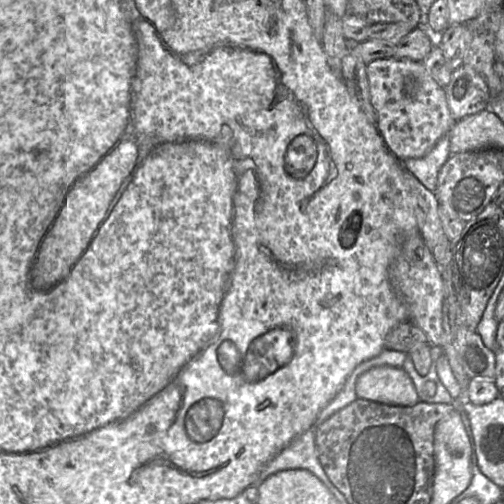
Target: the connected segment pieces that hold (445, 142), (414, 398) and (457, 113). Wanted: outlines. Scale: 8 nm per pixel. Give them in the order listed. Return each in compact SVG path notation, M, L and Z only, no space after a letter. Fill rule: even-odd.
M447 133L425 156L407 158L401 161L403 161L403 165L409 173L413 174L426 188L435 193L438 173L450 156L450 135Z
M374 367L364 372L356 383L357 398L395 406L420 402L412 379L403 368Z
M461 65L445 88L448 106L454 120L488 109L490 92L485 80L471 67Z

